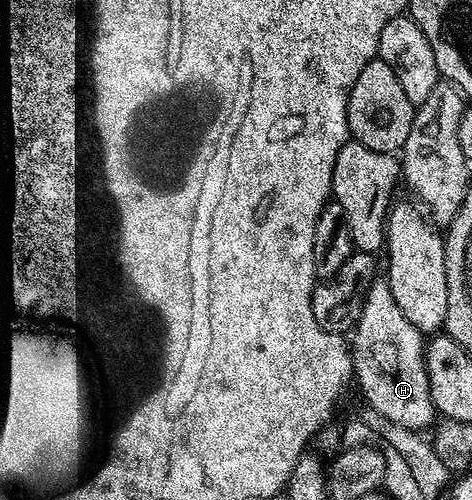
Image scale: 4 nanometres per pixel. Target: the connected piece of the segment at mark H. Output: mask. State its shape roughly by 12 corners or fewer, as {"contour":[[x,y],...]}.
{"contour":[[384,279],[367,289],[349,347],[376,415],[434,423],[424,335]]}

